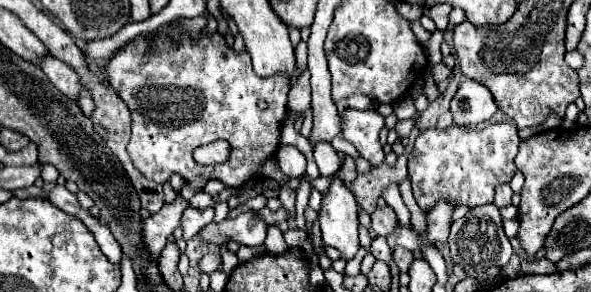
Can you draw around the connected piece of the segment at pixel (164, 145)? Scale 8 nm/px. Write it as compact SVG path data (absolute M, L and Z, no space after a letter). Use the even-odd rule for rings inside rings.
M167 23L167 25L159 27L151 37L135 37L135 39L129 41L125 47L121 47L121 49L107 61L105 73L107 73L107 85L123 99L123 103L125 103L125 105L129 107L129 111L131 111L131 123L133 123L133 129L131 129L131 131L133 131L133 135L131 135L131 141L129 141L129 145L127 145L129 155L131 155L131 161L133 161L133 165L135 165L147 179L151 179L151 181L165 183L173 173L179 173L185 181L195 181L195 179L199 179L199 177L207 177L207 179L217 179L217 181L221 181L221 183L227 185L227 187L241 187L241 185L245 185L247 181L259 179L259 177L261 177L261 175L259 175L261 165L263 165L267 159L273 159L275 153L277 153L277 147L279 147L279 143L281 143L281 123L283 123L283 119L285 119L285 115L287 115L287 93L289 93L289 89L291 89L289 77L287 77L285 73L277 73L277 75L265 77L265 79L259 77L259 75L253 71L249 53L247 53L247 51L237 53L233 47L227 45L227 41L225 41L225 37L223 37L221 33L207 35L205 29L203 29L203 31L199 31L197 39L191 39L189 33L187 33L183 27L179 27L177 23ZM259 99L265 99L265 101L267 101L269 107L267 107L265 111L259 111L259 107L257 107L257 101L259 101ZM217 139L225 139L225 141L229 143L229 147L231 147L229 159L227 159L225 163L217 163L217 165L197 165L197 163L193 161L193 157L191 157L193 149L199 147L199 145L209 145L209 143L213 143L213 141L217 141Z

